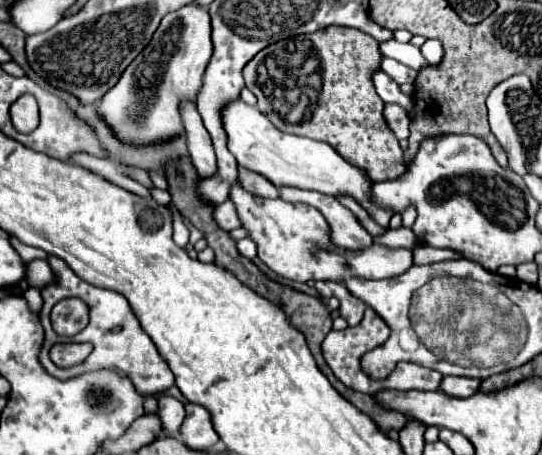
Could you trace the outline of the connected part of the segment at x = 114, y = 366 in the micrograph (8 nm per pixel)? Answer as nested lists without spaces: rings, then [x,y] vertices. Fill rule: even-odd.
[[[49,256],[47,258],[53,274],[55,274],[55,282],[47,284],[41,290],[43,296],[43,308],[39,312],[41,324],[45,328],[45,340],[43,340],[43,348],[39,352],[39,362],[43,364],[43,368],[59,378],[59,380],[67,380],[73,378],[77,374],[83,372],[91,372],[91,370],[99,370],[99,368],[109,368],[109,370],[119,370],[125,376],[129,376],[135,384],[135,388],[147,396],[147,394],[161,394],[165,390],[169,390],[175,382],[173,382],[173,372],[169,370],[167,362],[161,358],[157,346],[153,344],[153,340],[143,332],[139,320],[135,318],[135,314],[129,308],[129,302],[125,300],[125,296],[121,296],[119,292],[113,290],[105,290],[99,286],[93,286],[85,280],[81,280],[63,260],[59,260],[57,256]],[[65,298],[81,298],[87,306],[89,306],[89,324],[87,328],[83,328],[79,334],[67,338],[67,336],[49,336],[49,312],[51,308]],[[57,342],[89,342],[93,346],[91,354],[83,360],[83,364],[75,364],[71,368],[59,368],[49,360],[49,348]]]

